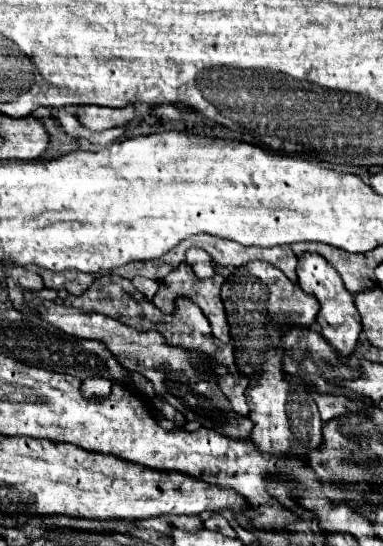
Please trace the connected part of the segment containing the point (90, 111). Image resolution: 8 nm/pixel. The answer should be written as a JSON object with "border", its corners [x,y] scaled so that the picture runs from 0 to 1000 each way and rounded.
{"border":[[[211,192],[201,200],[206,222],[232,240],[274,240],[290,233],[321,233],[347,218],[352,200],[321,196],[321,200],[290,200],[290,196],[258,196],[258,192]]]}

